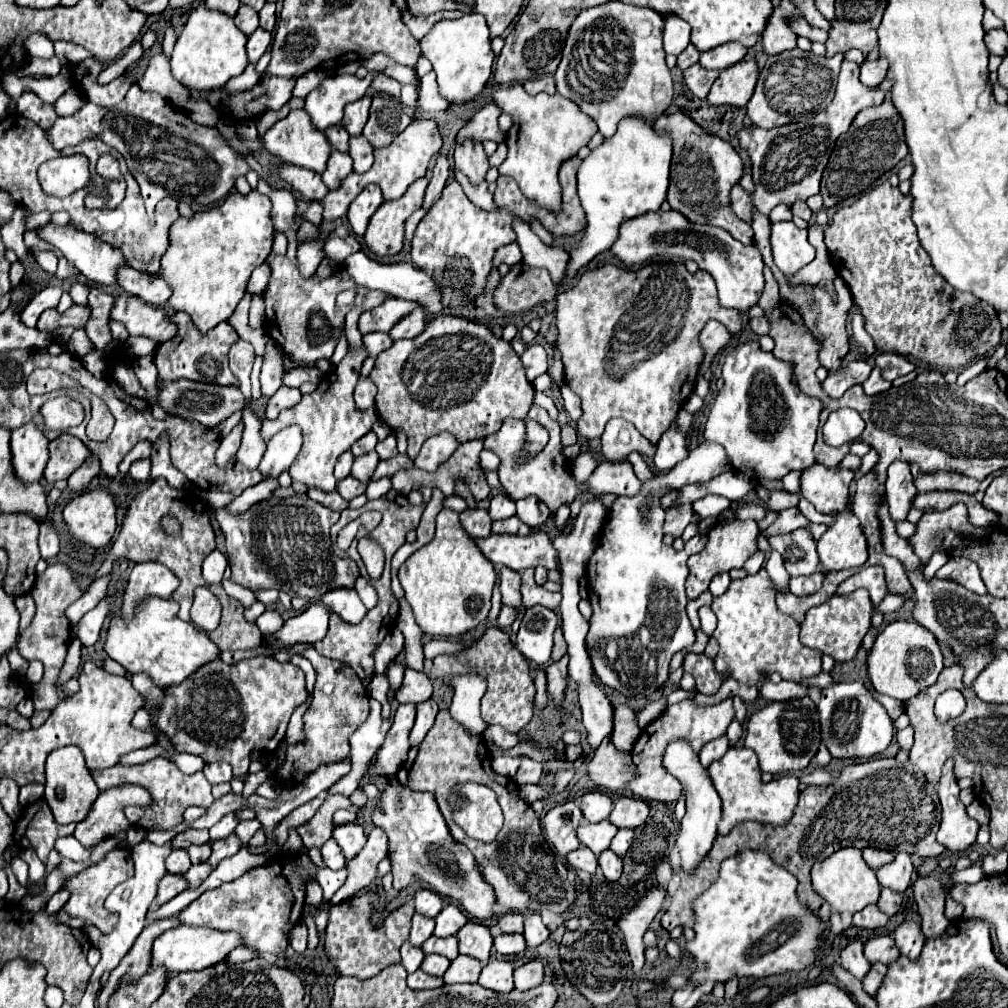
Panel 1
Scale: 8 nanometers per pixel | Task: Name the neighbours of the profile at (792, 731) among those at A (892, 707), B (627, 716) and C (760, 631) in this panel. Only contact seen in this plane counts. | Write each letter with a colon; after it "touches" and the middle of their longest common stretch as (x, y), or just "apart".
A: apart
B: apart
C: apart

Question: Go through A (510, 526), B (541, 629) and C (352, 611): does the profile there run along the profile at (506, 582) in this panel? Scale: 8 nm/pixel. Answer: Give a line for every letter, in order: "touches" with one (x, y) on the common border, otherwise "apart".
A: apart
B: touches (520, 620)
C: apart

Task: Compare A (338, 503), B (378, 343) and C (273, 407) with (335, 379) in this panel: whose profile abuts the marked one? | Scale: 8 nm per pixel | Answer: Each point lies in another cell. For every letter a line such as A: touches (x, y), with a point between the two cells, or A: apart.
A: touches (321, 489)
B: touches (366, 349)
C: touches (282, 411)

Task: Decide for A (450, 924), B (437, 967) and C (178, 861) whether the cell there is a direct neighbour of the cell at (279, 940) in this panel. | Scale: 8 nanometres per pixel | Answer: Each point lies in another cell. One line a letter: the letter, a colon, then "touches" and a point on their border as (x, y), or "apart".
A: apart
B: apart
C: apart

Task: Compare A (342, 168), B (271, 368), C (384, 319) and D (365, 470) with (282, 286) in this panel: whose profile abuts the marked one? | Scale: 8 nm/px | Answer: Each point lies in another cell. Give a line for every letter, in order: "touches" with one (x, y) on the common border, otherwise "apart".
A: apart
B: touches (277, 344)
C: touches (376, 306)
D: apart

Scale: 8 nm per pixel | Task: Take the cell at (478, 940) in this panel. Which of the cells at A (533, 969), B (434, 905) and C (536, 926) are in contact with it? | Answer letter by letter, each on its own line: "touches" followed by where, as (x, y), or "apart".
A: apart
B: apart
C: apart

